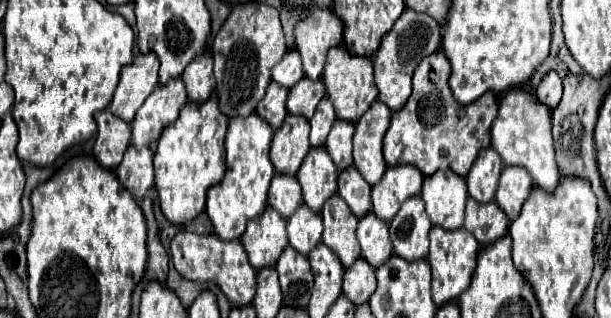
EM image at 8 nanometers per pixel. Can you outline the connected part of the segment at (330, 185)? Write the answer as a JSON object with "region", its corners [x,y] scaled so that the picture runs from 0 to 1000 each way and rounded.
{"region":[[[507,465],[504,491],[498,497],[484,560],[494,585],[498,635],[514,660],[524,667],[534,623],[540,623],[550,604],[550,560],[553,528],[547,522],[540,484],[534,465]]]}

